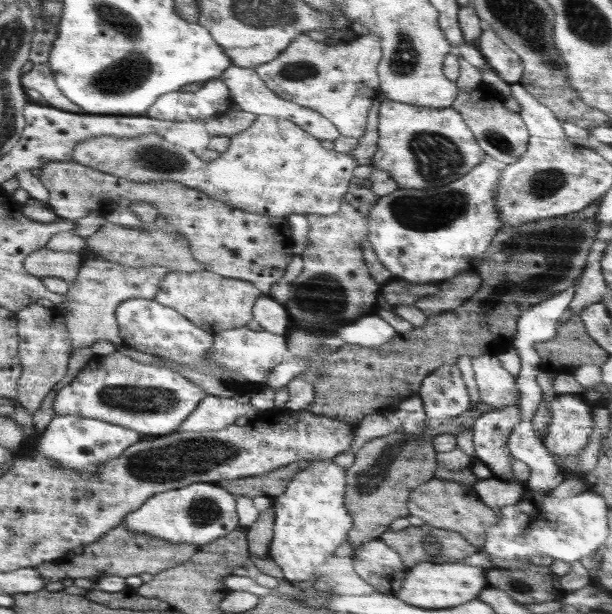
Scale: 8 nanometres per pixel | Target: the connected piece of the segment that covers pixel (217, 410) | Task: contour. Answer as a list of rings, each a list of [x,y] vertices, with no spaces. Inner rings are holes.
[[[206,395],[196,409],[190,413],[178,429],[180,432],[200,433],[201,431],[216,431],[226,426],[239,423],[242,416],[254,420],[256,409],[251,404],[238,404],[234,400],[225,400],[220,396]]]

